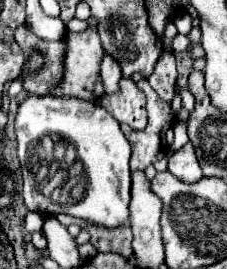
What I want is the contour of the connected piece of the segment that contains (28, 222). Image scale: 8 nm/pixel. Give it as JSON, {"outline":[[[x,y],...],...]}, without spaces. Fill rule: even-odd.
{"outline":[[[28,212],[24,219],[24,227],[30,233],[41,231],[41,223],[43,222],[43,217],[37,212]]]}

